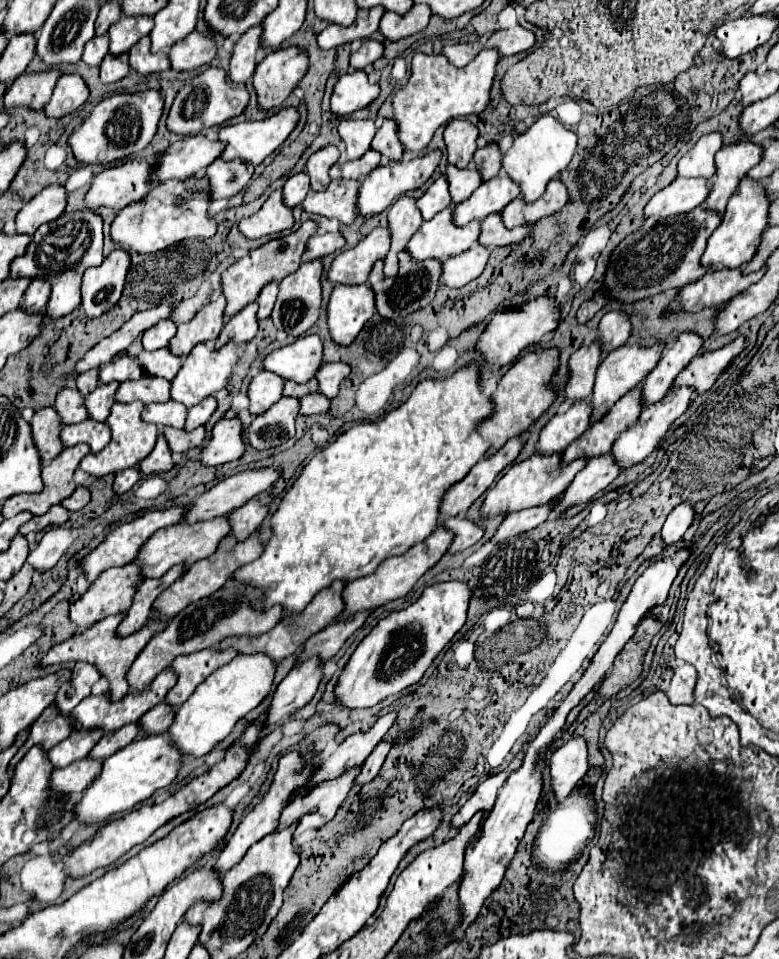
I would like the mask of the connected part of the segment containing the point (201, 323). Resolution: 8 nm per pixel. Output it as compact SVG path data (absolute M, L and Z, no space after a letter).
M224 296L206 304L188 324L178 324L178 332L170 340L168 348L174 354L182 356L182 354L188 354L196 344L218 338L218 334L224 326L224 310L226 310Z

